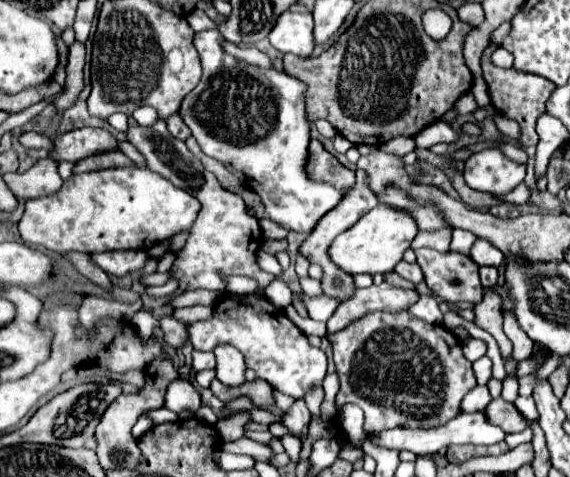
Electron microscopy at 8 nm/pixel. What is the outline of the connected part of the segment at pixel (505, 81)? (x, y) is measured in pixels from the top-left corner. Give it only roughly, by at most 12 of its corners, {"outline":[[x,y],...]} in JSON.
{"outline":[[481,59],[493,107],[521,127],[521,147],[537,145],[535,123],[553,83]]}

